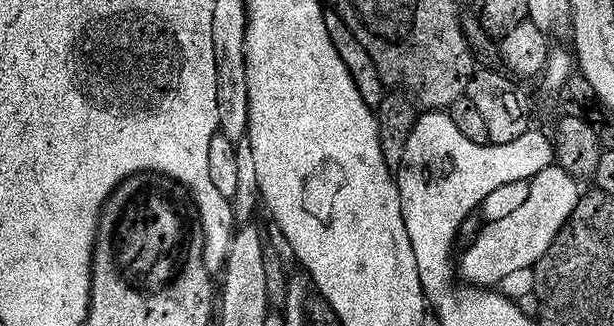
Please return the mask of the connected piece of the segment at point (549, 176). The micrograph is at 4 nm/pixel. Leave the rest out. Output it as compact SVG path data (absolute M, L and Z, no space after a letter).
M560 165L552 166L532 176L527 201L518 211L503 221L485 225L479 241L461 255L462 259L460 256L459 275L465 278L462 280L466 284L482 289L496 288L505 277L519 269L536 268L538 261L549 252L571 213L575 213L583 194L577 176L569 174Z

